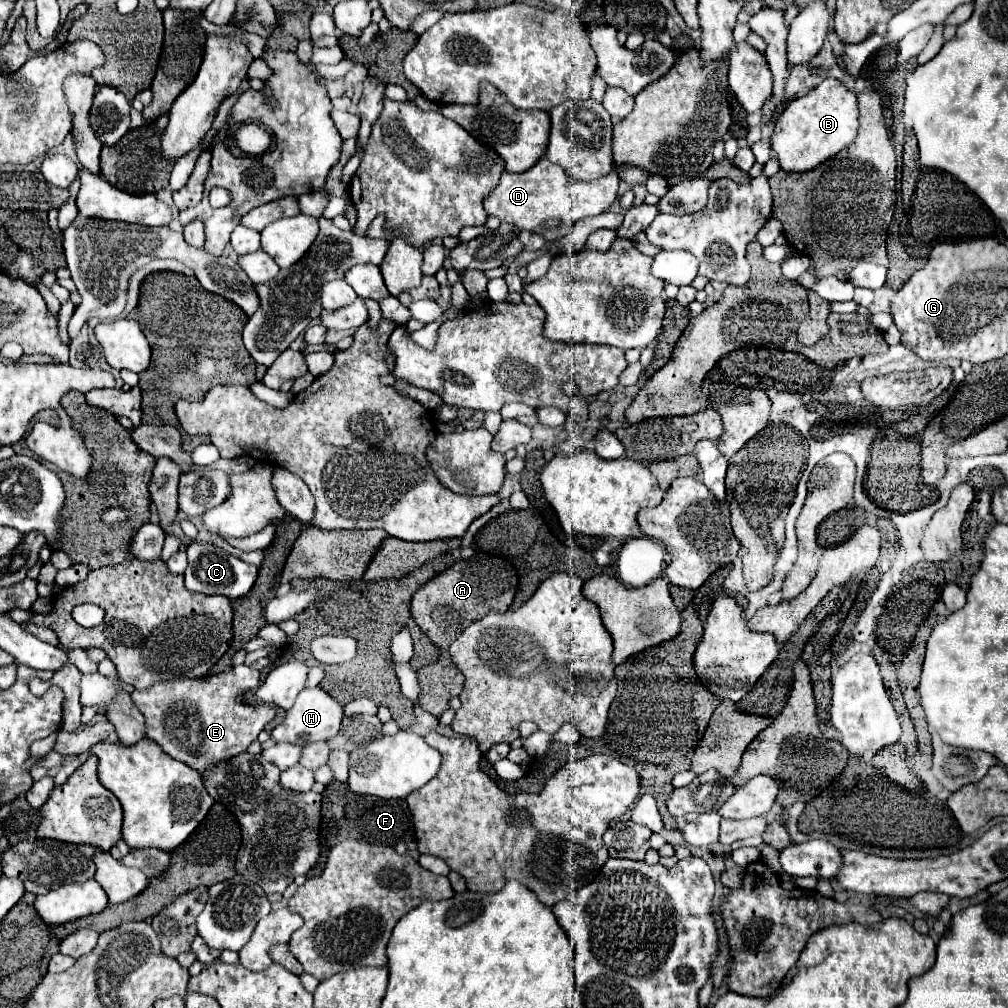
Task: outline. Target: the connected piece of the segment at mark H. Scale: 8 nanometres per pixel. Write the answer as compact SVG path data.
M306 688L298 694L294 706L286 712L284 722L272 730L272 740L290 742L290 744L298 744L298 746L330 740L338 734L342 718L344 718L344 710L330 694L326 694L322 688Z

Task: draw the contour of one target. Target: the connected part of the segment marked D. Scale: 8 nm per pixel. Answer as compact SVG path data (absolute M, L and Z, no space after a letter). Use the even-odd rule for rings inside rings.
M540 158L536 166L522 174L504 172L500 184L484 198L484 210L488 216L498 216L502 222L512 222L520 226L520 230L532 230L542 234L548 240L560 240L568 234L568 230L586 216L598 216L606 212L616 196L618 196L618 174L606 174L606 178L596 178L588 182L576 182L560 170L560 166L548 162L548 158ZM546 220L558 220L560 226L546 228Z

